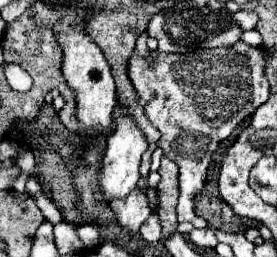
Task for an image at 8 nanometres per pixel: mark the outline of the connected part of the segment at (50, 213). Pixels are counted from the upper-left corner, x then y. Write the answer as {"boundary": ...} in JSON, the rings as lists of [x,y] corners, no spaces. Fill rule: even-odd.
{"boundary":[[[39,194],[37,198],[37,206],[39,206],[39,210],[43,212],[43,216],[51,222],[51,224],[57,224],[57,222],[61,222],[63,218],[61,218],[61,214],[59,214],[59,210],[57,210],[57,206],[45,196],[45,194]]]}

